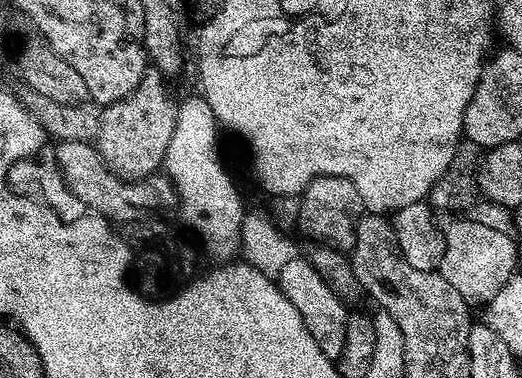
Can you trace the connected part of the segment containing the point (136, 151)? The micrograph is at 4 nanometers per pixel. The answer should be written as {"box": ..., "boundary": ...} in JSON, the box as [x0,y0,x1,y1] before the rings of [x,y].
{"box":[95,69,177,180],"boundary":[[[154,69],[148,70],[137,85],[137,89],[133,89],[121,101],[108,103],[102,108],[99,115],[99,131],[95,134],[100,142],[99,155],[103,157],[113,174],[121,180],[143,179],[146,175],[153,174],[155,170],[158,172],[162,168],[165,149],[169,147],[169,137],[173,133],[177,110],[176,100],[171,100],[171,95],[163,82],[165,82],[163,75]]]}

